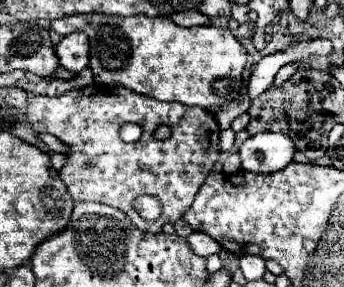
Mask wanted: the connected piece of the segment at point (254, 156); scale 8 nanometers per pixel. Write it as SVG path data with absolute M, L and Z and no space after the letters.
M260 133L248 137L238 151L242 171L250 173L274 173L286 167L294 157L294 147L288 135Z

